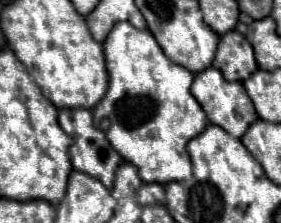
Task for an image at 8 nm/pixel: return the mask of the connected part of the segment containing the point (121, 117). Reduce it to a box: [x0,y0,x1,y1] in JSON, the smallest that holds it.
[92,22,208,184]

